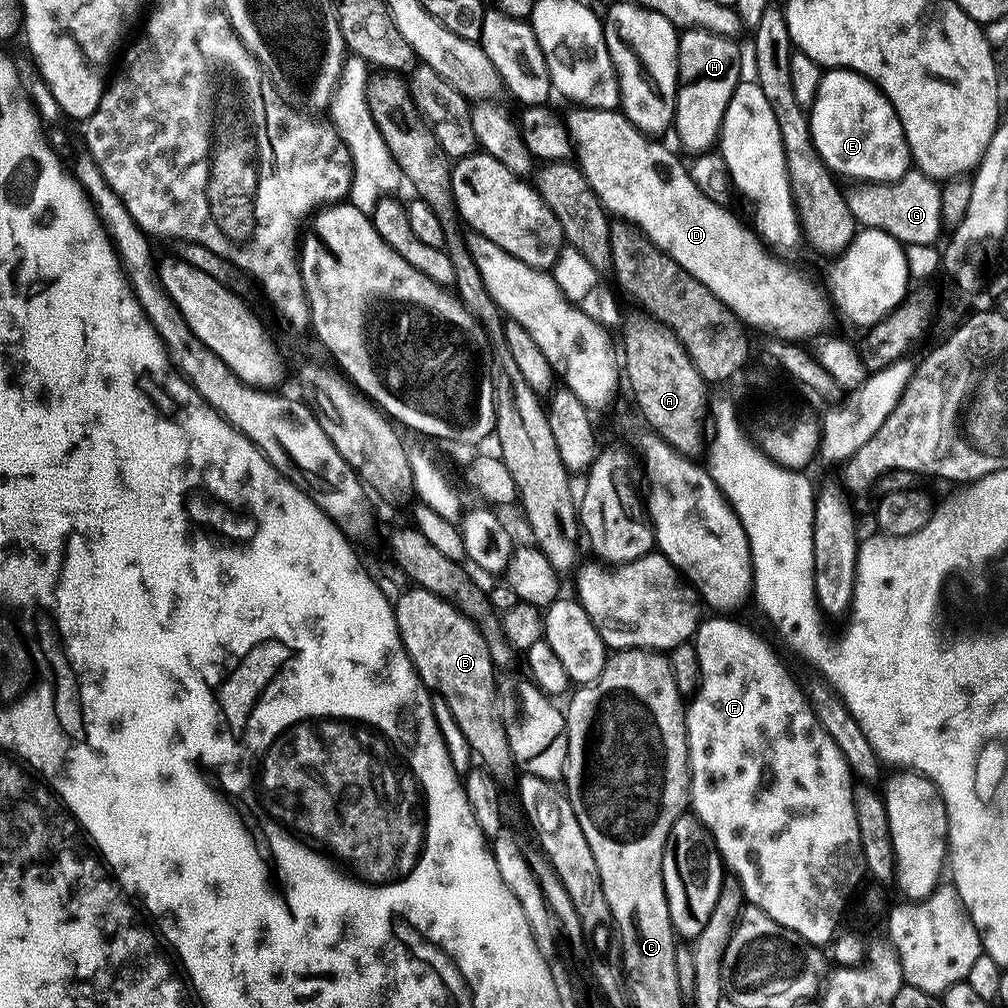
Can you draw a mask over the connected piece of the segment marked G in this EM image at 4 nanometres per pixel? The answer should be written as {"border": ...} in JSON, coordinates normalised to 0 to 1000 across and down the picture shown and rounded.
{"border":[[[903,169],[895,177],[886,181],[857,183],[840,191],[842,208],[854,227],[866,226],[883,232],[894,242],[930,241],[933,229],[938,226],[935,214],[933,183],[924,179],[918,171]]]}

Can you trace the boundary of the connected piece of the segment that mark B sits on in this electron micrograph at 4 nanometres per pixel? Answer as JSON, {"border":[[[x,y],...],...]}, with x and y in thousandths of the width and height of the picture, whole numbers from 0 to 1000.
{"border":[[[409,581],[406,587],[398,589],[397,596],[392,596],[393,620],[422,683],[442,692],[442,700],[446,700],[475,757],[499,772],[510,766],[510,755],[506,736],[502,736],[500,716],[494,709],[494,667],[488,646],[484,644],[481,628],[476,628],[475,621],[446,596],[425,583]]]}

